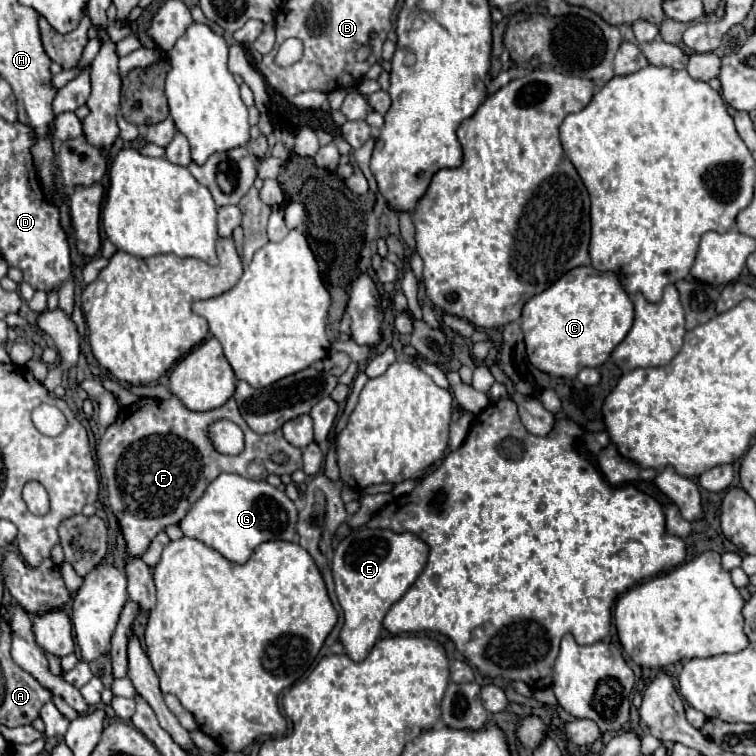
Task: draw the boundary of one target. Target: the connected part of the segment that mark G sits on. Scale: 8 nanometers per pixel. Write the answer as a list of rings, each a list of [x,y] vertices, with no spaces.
[[[219,474],[179,522],[179,528],[185,536],[215,548],[227,560],[245,564],[261,542],[295,540],[295,522],[297,510],[285,492],[265,480],[251,480],[239,474]]]

